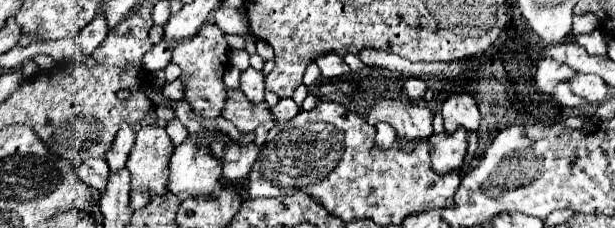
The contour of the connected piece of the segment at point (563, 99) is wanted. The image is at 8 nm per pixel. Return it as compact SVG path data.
M559 83L553 90L552 97L561 105L565 107L583 107L585 101L581 101L581 97L577 97L571 89L569 83Z

